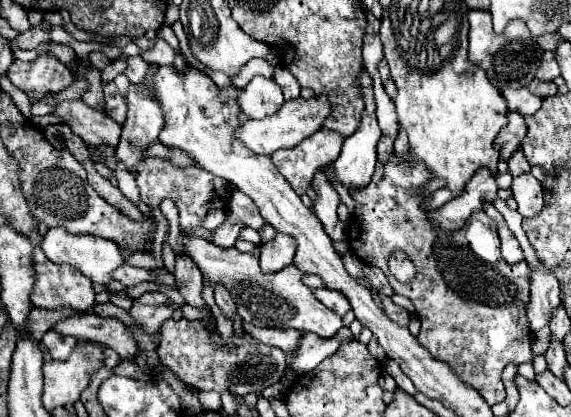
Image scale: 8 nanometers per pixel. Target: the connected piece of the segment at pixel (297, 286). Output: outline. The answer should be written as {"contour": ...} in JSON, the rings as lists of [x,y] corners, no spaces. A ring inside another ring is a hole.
{"contour":[[[164,199],[159,208],[171,225],[169,243],[175,255],[187,253],[197,263],[201,273],[211,279],[213,285],[217,281],[223,283],[231,291],[237,311],[245,323],[251,323],[255,327],[283,327],[283,329],[291,327],[299,331],[313,331],[321,337],[331,337],[343,327],[341,317],[329,311],[327,307],[323,307],[323,303],[315,299],[313,291],[303,285],[303,277],[307,273],[299,271],[295,265],[289,265],[283,271],[265,275],[259,269],[259,247],[251,253],[241,253],[235,247],[223,249],[223,247],[215,247],[215,243],[209,243],[205,239],[181,235],[178,209],[173,201]]]}

